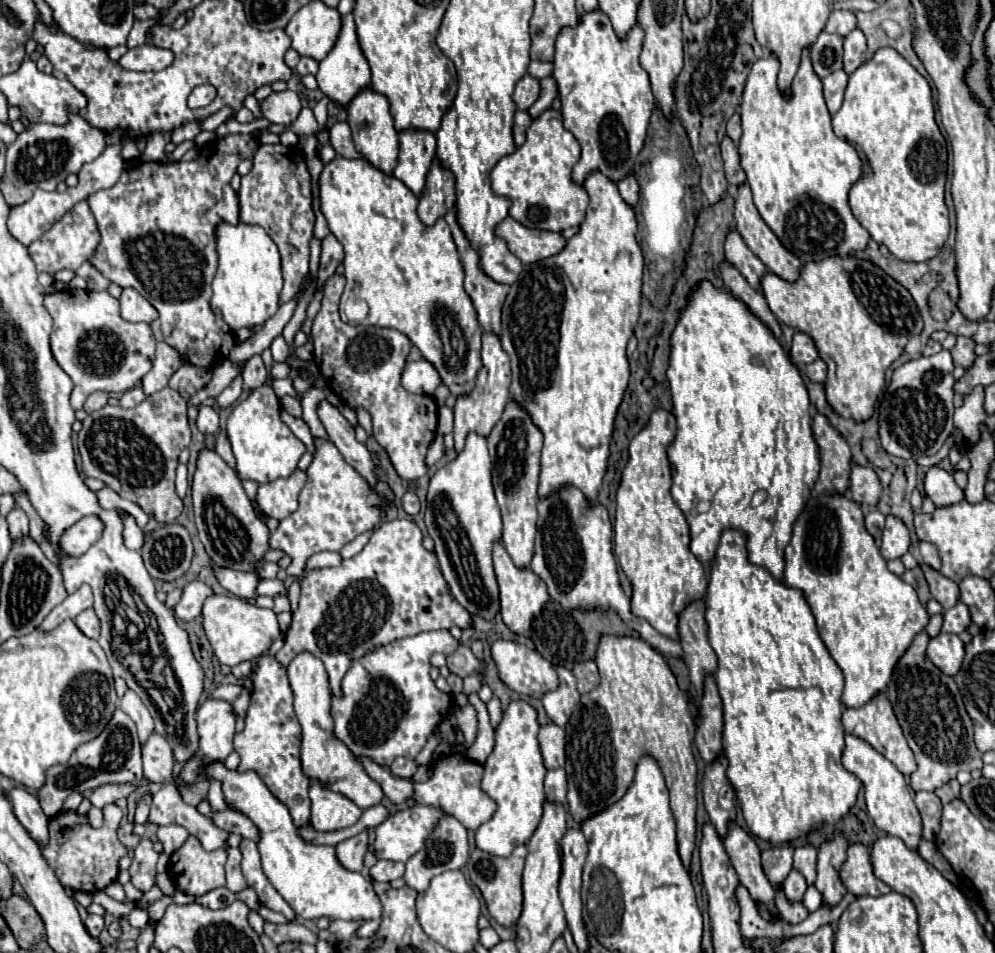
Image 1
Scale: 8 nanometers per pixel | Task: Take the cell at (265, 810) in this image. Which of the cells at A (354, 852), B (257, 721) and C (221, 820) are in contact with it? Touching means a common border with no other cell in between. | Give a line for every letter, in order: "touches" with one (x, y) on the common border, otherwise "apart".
A: touches (342, 863)
B: touches (271, 793)
C: touches (249, 819)

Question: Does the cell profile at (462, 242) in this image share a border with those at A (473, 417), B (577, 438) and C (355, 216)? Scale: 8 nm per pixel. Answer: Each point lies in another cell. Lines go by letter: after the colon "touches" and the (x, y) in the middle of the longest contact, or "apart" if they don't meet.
A: touches (491, 331)
B: touches (501, 310)
C: touches (463, 273)

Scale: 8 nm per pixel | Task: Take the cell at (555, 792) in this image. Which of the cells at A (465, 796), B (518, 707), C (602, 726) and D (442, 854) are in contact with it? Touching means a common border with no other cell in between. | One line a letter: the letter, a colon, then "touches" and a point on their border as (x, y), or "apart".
A: apart
B: touches (543, 785)
C: touches (567, 786)
D: apart

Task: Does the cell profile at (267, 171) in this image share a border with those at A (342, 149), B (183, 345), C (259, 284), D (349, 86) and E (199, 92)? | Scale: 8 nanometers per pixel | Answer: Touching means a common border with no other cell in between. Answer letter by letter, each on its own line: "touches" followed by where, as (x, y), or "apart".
A: apart
B: touches (238, 207)
C: touches (278, 252)
D: apart
E: apart

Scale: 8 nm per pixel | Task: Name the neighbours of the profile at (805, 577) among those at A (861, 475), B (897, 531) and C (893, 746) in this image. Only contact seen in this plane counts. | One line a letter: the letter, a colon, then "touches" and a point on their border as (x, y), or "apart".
A: touches (854, 500)
B: touches (882, 555)
C: touches (865, 702)

